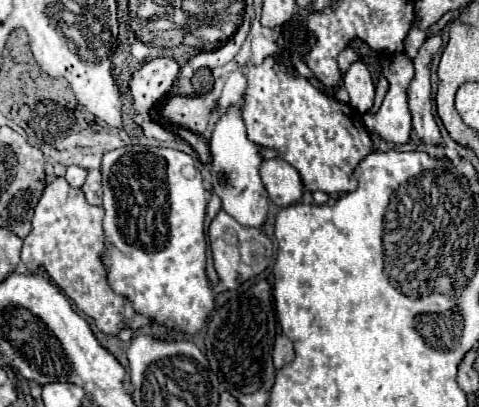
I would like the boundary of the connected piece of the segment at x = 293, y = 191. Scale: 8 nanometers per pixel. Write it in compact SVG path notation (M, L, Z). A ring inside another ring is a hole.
M264 160L260 168L260 176L268 198L278 206L290 206L298 202L304 194L304 186L300 174L284 160Z

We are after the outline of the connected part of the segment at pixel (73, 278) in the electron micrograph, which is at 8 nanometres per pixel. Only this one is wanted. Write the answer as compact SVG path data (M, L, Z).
M56 178L44 188L44 194L34 210L32 232L24 238L22 262L28 270L46 268L54 284L78 306L80 312L90 316L96 326L106 334L118 334L122 328L142 328L148 318L134 312L132 304L114 294L106 282L106 270L100 260L104 246L104 208L90 206L80 188L72 188L64 178Z

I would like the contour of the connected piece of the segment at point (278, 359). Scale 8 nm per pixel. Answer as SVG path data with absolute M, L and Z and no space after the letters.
M280 334L280 336L276 338L272 356L274 356L274 366L276 366L276 368L282 368L284 364L288 364L288 362L294 360L294 348L292 348L292 342L290 342L284 334Z

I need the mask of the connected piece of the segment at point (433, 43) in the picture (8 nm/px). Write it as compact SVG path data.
M440 34L428 38L422 44L418 56L414 58L416 74L408 88L408 108L412 114L412 128L422 144L434 144L434 146L442 144L442 136L440 136L438 124L434 122L434 116L432 116L430 62L432 62L432 56L436 54L436 50L440 48L440 44L442 44Z

